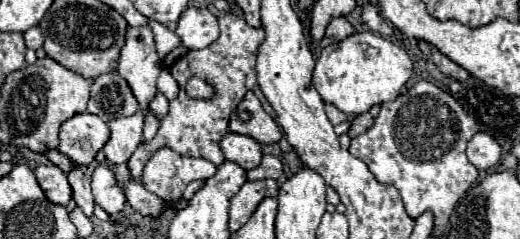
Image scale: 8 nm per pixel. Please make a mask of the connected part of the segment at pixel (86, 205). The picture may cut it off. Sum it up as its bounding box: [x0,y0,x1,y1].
[67,167,95,217]

